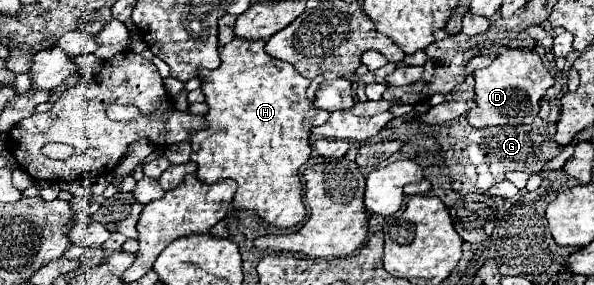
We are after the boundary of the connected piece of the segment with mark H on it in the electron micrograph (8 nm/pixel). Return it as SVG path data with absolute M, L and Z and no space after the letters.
M234 37L228 45L222 47L222 63L218 69L214 71L206 71L206 69L198 69L198 79L202 81L200 89L204 91L204 97L206 97L206 103L208 103L208 113L204 115L208 127L206 129L200 129L200 131L194 131L190 133L190 145L192 145L192 161L198 163L198 179L204 181L204 183L216 183L220 179L234 179L238 183L238 191L236 191L236 207L238 209L254 209L266 223L274 225L274 227L282 227L282 229L290 229L298 223L304 221L304 215L306 215L306 209L304 209L304 203L302 203L302 187L300 187L300 177L298 177L298 169L300 165L304 165L308 159L310 159L310 153L312 153L312 147L310 147L310 131L312 127L316 125L324 125L330 117L328 111L322 111L318 107L314 107L314 103L308 99L306 91L308 91L308 85L310 81L304 79L290 63L284 63L284 61L278 61L274 57L270 57L266 53L266 43L264 41L254 41L254 39L240 39L240 37Z

